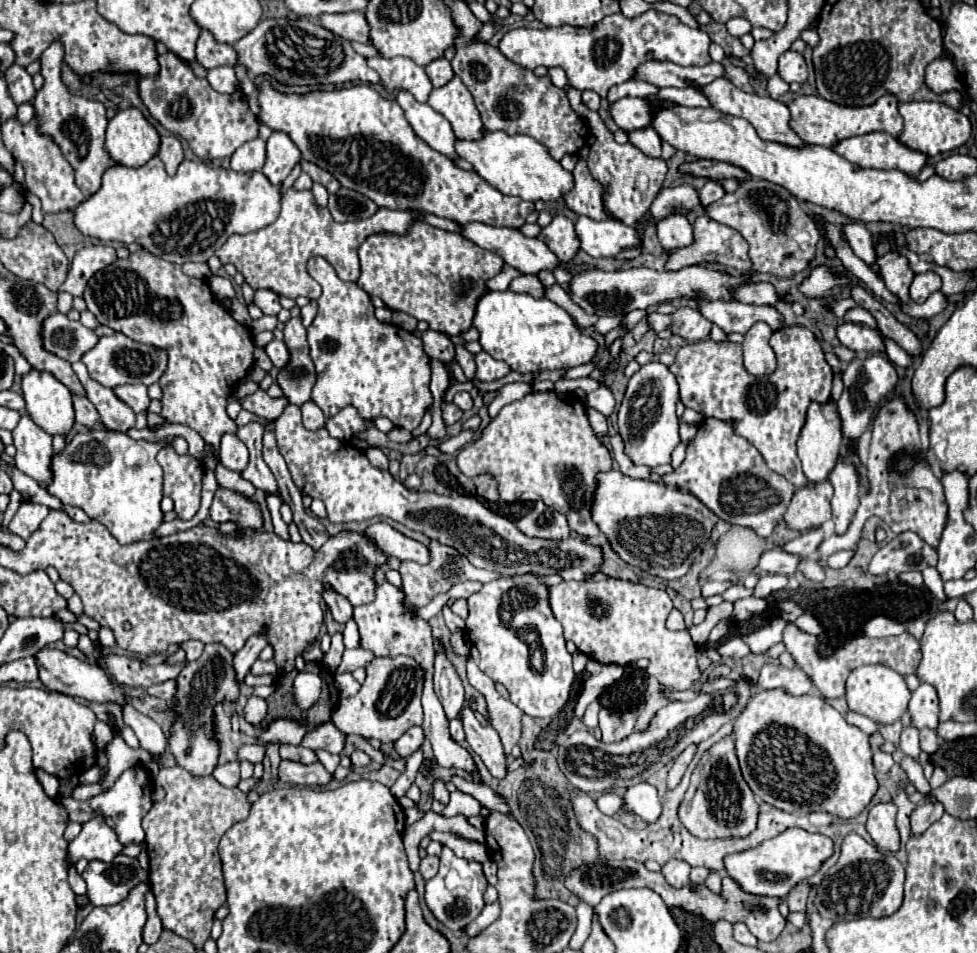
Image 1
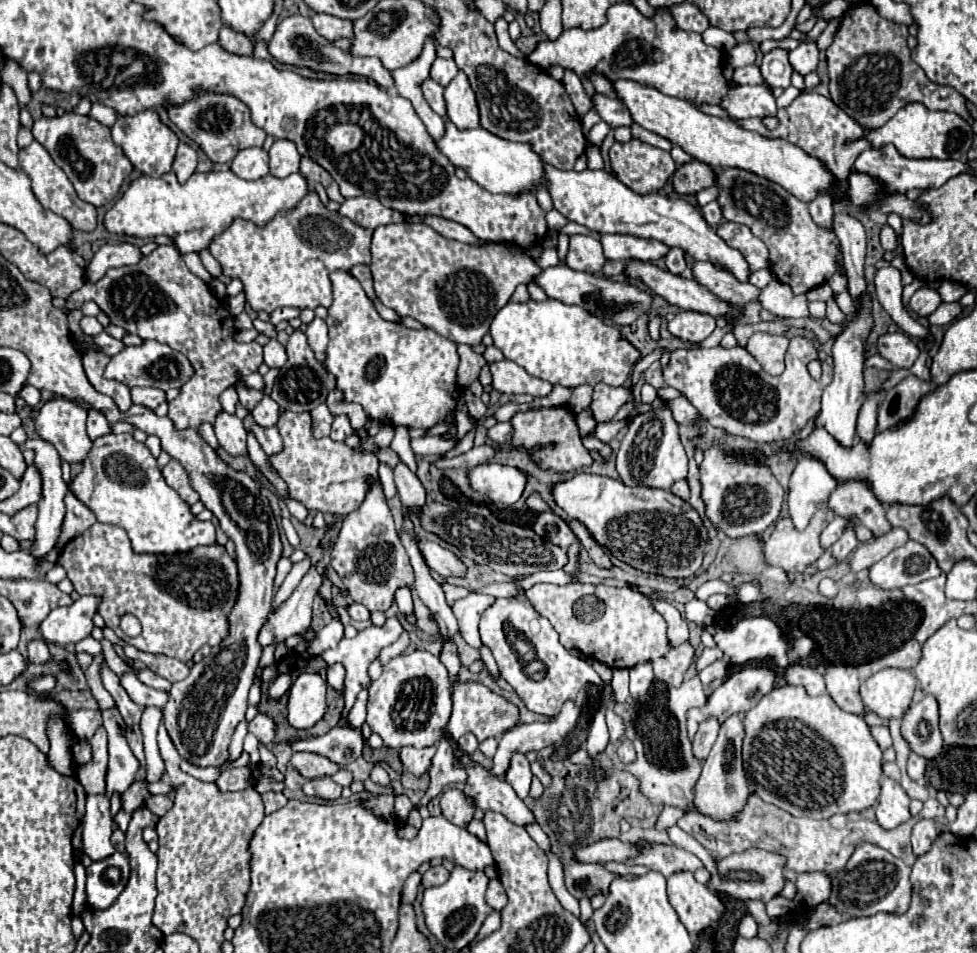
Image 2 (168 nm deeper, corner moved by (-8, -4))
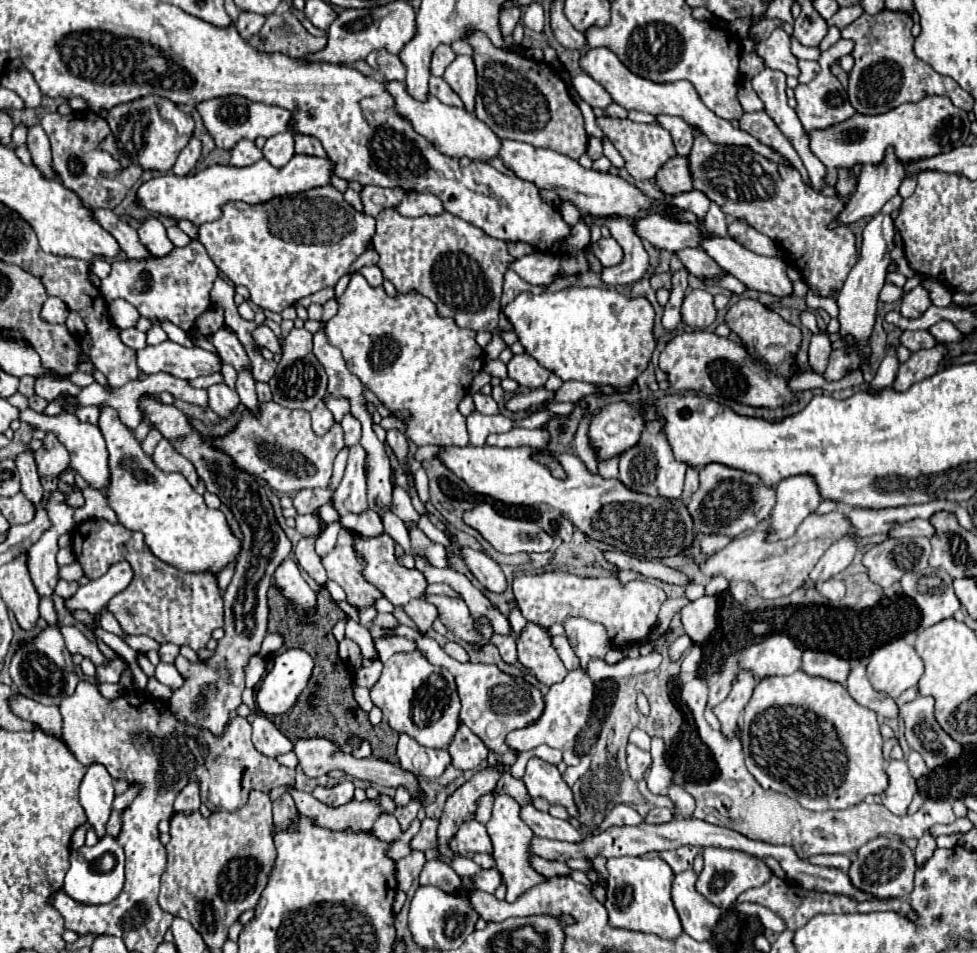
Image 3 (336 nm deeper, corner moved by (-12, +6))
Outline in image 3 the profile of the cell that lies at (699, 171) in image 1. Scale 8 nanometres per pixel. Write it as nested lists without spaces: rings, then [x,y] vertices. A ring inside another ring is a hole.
[[[674,156],[656,174],[656,182],[664,194],[682,194],[692,190],[692,174],[686,156]]]

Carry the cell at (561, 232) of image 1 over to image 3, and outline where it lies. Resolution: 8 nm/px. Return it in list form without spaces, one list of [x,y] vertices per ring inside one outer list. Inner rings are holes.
[[[600,238],[596,244],[590,244],[590,250],[602,266],[614,266],[622,260],[622,248],[614,238]]]

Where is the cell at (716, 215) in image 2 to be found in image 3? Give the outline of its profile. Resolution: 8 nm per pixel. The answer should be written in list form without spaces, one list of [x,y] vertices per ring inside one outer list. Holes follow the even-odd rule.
[[[716,202],[710,204],[710,210],[708,210],[708,214],[704,216],[704,224],[706,224],[706,230],[710,230],[712,234],[722,234],[722,236],[728,234],[726,216],[724,216],[724,212],[720,210],[720,206],[718,206]]]

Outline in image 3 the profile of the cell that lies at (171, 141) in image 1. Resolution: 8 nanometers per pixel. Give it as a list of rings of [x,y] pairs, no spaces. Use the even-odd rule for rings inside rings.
[[[190,138],[190,142],[186,144],[186,148],[180,152],[180,156],[178,156],[172,172],[176,176],[186,176],[196,166],[196,162],[200,158],[200,152],[202,152],[202,142],[198,138]]]

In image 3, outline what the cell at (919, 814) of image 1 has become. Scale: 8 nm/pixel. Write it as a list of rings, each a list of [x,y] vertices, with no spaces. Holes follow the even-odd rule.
[[[924,832],[924,836],[918,840],[918,844],[916,844],[916,850],[914,850],[916,864],[922,864],[922,862],[926,862],[926,860],[932,856],[934,848],[936,848],[936,838],[934,838],[930,832]]]

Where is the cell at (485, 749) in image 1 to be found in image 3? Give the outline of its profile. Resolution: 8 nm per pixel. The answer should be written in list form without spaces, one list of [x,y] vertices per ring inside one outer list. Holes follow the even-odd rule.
[[[530,758],[526,764],[526,772],[522,776],[522,782],[528,788],[528,794],[532,798],[544,798],[550,804],[560,802],[566,806],[568,814],[574,816],[574,804],[572,804],[572,790],[566,786],[566,782],[560,778],[560,772],[554,764],[546,764],[540,758]]]

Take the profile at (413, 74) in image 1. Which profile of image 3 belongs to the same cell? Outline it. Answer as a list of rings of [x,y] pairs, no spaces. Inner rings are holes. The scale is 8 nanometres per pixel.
[[[430,76],[430,94],[436,96],[442,104],[450,104],[450,106],[462,108],[462,100],[460,100],[458,94],[454,94],[454,90],[444,82],[444,78]]]

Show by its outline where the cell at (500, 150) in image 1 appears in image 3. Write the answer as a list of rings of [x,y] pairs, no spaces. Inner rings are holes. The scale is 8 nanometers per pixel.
[[[388,82],[388,92],[394,96],[398,112],[408,118],[418,134],[422,134],[428,142],[432,142],[442,154],[452,158],[464,158],[468,156],[472,162],[490,162],[492,158],[498,158],[502,148],[502,138],[496,136],[486,122],[478,120],[474,114],[466,112],[464,108],[454,108],[442,104],[438,98],[430,96],[426,102],[418,102],[406,94],[404,82]]]

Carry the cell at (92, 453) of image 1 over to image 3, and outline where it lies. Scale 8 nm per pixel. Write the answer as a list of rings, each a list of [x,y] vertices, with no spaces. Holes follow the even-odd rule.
[[[104,408],[98,428],[108,446],[110,480],[104,488],[108,506],[116,512],[120,524],[144,534],[144,542],[154,556],[186,572],[202,572],[210,568],[214,574],[238,558],[240,540],[230,532],[224,514],[208,508],[204,498],[182,474],[162,472],[152,456],[142,450],[134,432],[118,420],[116,410]]]

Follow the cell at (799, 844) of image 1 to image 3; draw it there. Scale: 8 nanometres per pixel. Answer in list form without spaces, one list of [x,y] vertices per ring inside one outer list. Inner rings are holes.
[[[704,848],[702,856],[704,856],[704,870],[700,872],[698,882],[696,882],[698,892],[722,908],[730,908],[742,892],[756,888],[756,886],[762,886],[764,882],[768,882],[772,878],[772,870],[762,858],[740,852],[740,850]]]

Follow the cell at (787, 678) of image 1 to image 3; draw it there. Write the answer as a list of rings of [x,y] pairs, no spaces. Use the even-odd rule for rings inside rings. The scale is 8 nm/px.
[[[806,650],[802,654],[802,670],[808,676],[814,678],[826,678],[832,682],[846,682],[846,674],[850,670],[850,664],[834,654],[826,652],[816,652],[816,650]]]

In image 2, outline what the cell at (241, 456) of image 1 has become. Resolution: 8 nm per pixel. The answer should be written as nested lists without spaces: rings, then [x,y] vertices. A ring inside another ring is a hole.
[[[222,410],[214,420],[214,432],[216,432],[220,446],[226,452],[230,452],[232,456],[248,454],[248,450],[246,450],[248,432],[236,414],[228,414]]]

